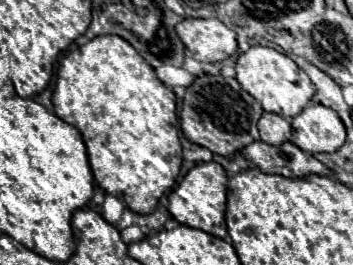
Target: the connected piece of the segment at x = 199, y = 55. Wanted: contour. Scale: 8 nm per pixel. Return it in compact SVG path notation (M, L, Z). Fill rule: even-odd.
M184 18L176 32L198 62L220 64L238 50L236 34L218 18Z

